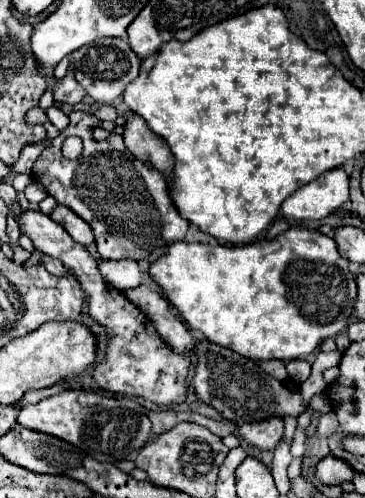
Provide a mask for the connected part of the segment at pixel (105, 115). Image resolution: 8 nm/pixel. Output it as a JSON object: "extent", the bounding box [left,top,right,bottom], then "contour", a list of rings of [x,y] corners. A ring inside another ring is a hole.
{"extent":[90,105,118,123],"contour":[[[98,105],[98,109],[90,109],[90,113],[94,117],[98,117],[98,121],[106,121],[106,123],[116,121],[116,117],[118,117],[118,113],[112,105]]]}

